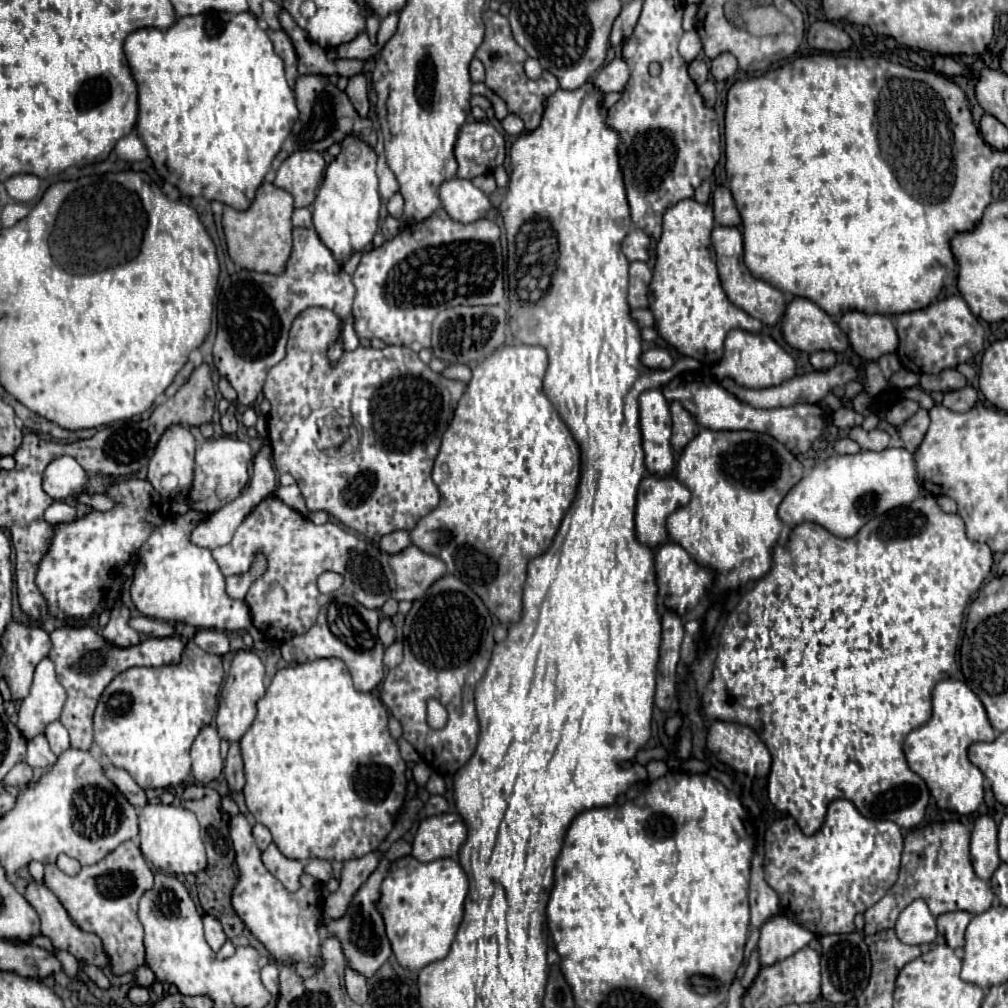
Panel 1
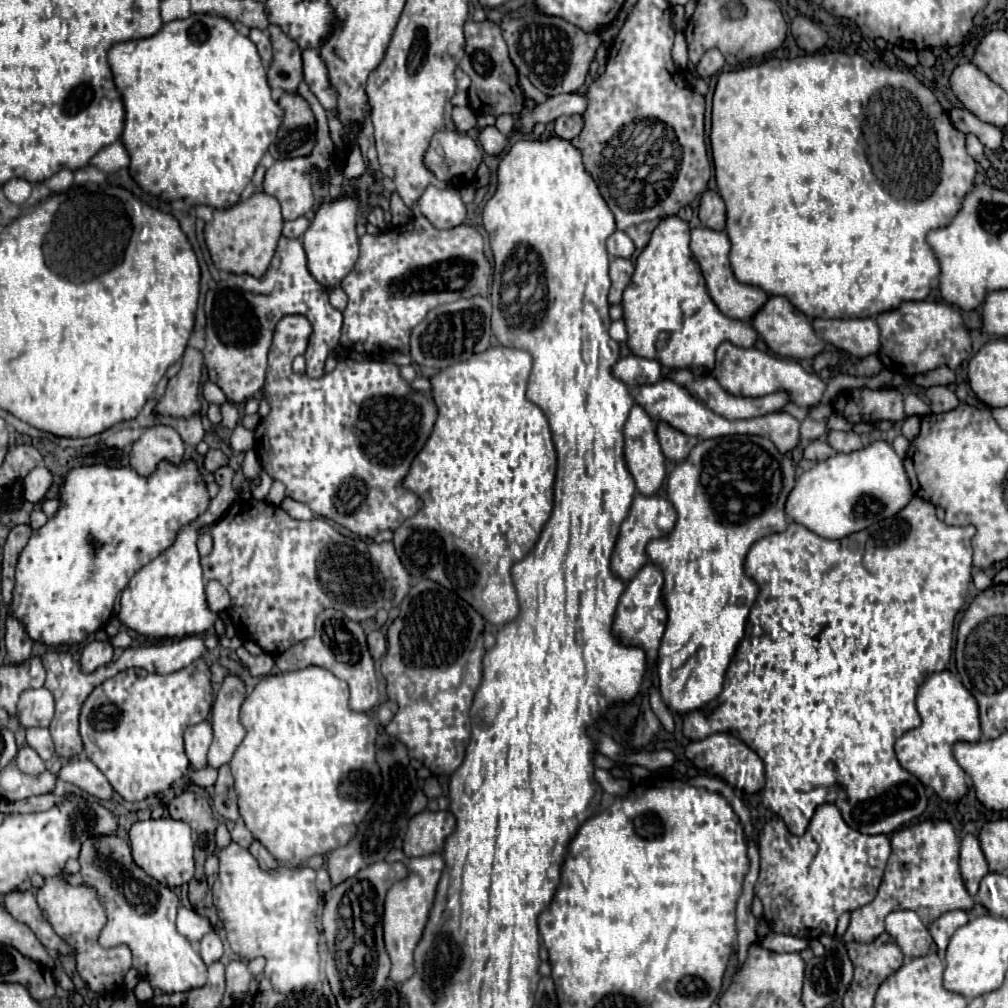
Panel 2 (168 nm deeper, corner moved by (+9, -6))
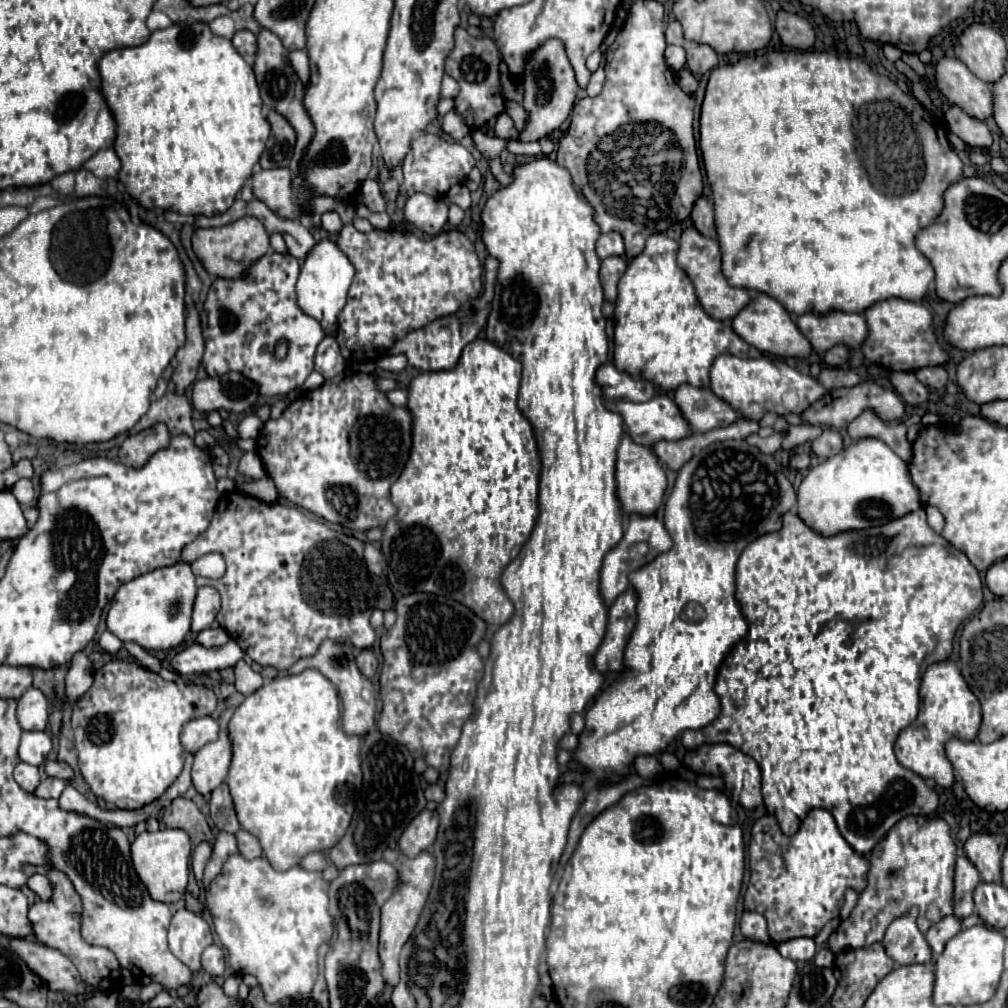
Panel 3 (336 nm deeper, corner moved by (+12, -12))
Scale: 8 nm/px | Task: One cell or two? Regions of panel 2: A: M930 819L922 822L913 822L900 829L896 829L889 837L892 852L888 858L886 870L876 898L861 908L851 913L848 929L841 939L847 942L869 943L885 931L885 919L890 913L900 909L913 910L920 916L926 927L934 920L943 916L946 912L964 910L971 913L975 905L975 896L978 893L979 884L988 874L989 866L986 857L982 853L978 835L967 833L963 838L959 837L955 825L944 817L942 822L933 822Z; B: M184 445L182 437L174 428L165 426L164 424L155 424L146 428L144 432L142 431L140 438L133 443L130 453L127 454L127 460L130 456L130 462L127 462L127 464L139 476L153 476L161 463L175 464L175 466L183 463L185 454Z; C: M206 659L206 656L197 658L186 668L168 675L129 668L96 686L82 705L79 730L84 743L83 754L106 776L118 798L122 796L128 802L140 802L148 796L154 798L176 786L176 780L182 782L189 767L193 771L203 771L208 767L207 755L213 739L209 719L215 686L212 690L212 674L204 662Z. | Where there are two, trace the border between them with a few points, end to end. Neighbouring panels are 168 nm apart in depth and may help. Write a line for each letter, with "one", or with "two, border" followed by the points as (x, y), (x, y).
A: two, border (962, 838), (960, 840), (958, 866), (965, 888), (974, 897)
B: one
C: two, border (208, 721), (200, 721), (190, 725), (182, 734), (184, 753), (189, 766)

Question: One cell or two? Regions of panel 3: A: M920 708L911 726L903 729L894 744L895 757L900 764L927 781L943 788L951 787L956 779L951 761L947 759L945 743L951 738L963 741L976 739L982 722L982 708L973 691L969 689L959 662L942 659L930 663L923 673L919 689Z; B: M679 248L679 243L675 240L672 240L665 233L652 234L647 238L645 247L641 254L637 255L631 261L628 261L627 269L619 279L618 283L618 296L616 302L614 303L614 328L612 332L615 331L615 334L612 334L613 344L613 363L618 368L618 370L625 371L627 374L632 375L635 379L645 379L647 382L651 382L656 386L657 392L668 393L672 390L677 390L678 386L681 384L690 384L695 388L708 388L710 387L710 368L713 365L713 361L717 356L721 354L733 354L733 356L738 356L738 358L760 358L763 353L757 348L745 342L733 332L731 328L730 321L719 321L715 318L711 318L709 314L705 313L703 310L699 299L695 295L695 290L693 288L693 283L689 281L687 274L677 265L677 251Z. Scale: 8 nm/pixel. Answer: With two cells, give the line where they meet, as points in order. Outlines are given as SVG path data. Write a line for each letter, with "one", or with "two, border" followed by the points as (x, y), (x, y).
A: one
B: one

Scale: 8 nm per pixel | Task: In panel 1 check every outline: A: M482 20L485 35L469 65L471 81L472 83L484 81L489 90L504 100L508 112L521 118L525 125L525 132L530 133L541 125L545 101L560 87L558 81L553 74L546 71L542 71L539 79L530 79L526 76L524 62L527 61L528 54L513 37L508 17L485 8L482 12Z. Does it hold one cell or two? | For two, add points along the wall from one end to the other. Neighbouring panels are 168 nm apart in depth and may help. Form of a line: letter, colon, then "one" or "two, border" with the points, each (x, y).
A: two, border (473, 57), (484, 68), (484, 81)

